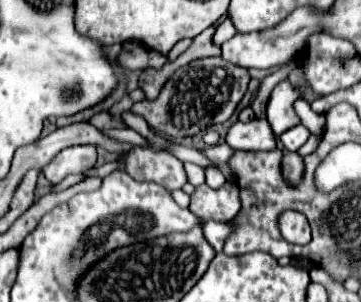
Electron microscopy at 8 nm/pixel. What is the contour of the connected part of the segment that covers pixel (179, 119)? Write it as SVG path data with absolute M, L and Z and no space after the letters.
M207 56L189 62L175 70L165 82L161 94L153 100L141 100L131 106L131 110L147 120L147 124L165 136L185 138L195 136L201 130L221 124L231 118L239 100L243 98L249 84L249 70L225 62L221 56Z

